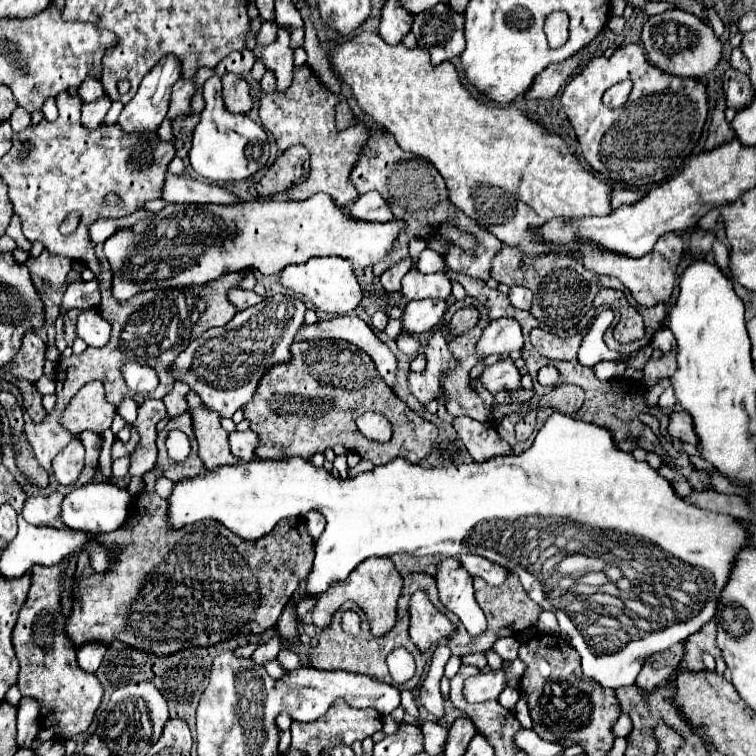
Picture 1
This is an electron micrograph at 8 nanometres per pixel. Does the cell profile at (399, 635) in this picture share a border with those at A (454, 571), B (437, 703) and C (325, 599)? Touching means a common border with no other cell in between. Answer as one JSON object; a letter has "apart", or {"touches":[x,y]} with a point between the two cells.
{"A":{"touches":[436,589]},"B":{"touches":[423,676]},"C":{"touches":[365,613]}}

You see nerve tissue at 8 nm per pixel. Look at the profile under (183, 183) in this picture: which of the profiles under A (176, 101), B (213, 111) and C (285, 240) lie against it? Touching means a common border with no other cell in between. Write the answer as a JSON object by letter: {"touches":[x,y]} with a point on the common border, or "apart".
{"A":"apart","B":{"touches":[210,181]},"C":{"touches":[206,202]}}

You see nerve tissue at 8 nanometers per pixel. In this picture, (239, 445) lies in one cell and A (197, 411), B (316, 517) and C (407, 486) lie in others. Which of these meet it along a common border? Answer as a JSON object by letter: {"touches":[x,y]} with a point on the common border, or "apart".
{"A":{"touches":[229,448]},"B":"apart","C":{"touches":[246,460]}}

